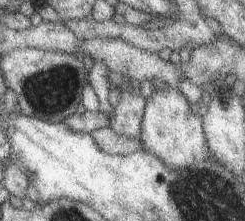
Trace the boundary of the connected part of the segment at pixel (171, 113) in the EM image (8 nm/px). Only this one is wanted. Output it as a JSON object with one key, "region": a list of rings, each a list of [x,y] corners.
{"region":[[[174,87],[154,89],[152,95],[146,99],[144,113],[142,113],[142,127],[140,127],[140,141],[144,151],[156,155],[164,161],[166,167],[172,171],[192,167],[196,161],[206,161],[210,157],[210,149],[206,143],[206,135],[202,131],[202,117],[188,109],[188,101],[182,93]]]}

